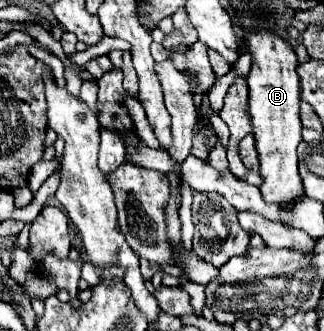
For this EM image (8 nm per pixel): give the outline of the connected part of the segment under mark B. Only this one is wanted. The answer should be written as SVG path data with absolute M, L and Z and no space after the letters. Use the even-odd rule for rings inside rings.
M262 28L256 32L246 32L248 54L252 54L252 70L248 74L248 112L254 126L254 140L260 160L260 174L264 182L260 184L260 192L268 204L278 204L286 208L294 204L304 194L304 186L298 174L296 146L302 142L300 136L300 78L296 74L296 54L288 40L272 34ZM262 164L278 164L278 166L262 166ZM266 170L276 170L272 180L266 180Z

